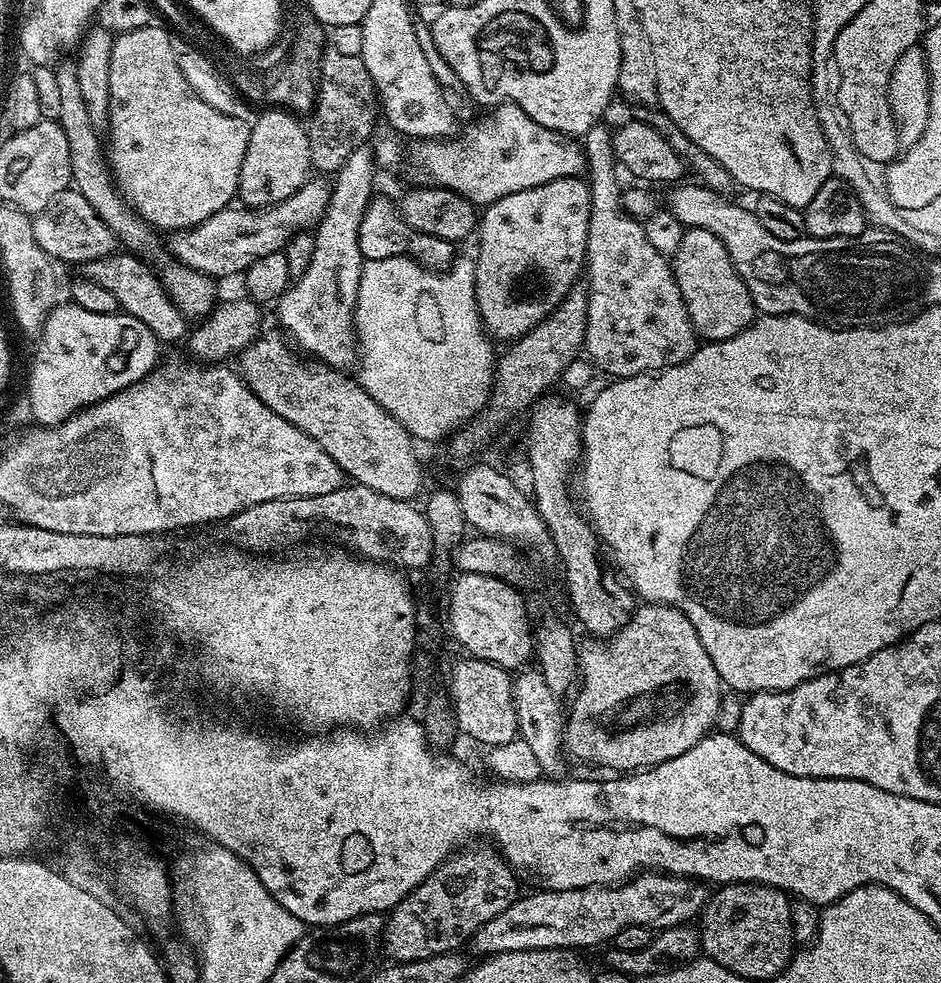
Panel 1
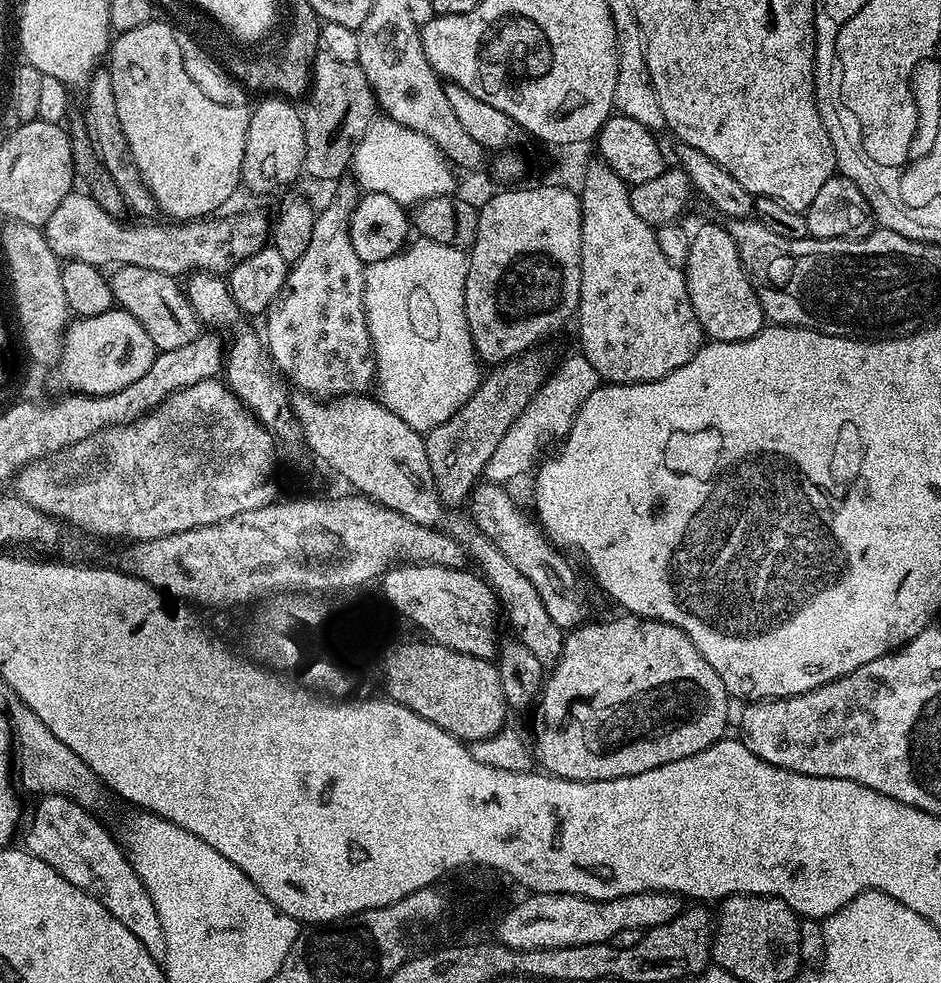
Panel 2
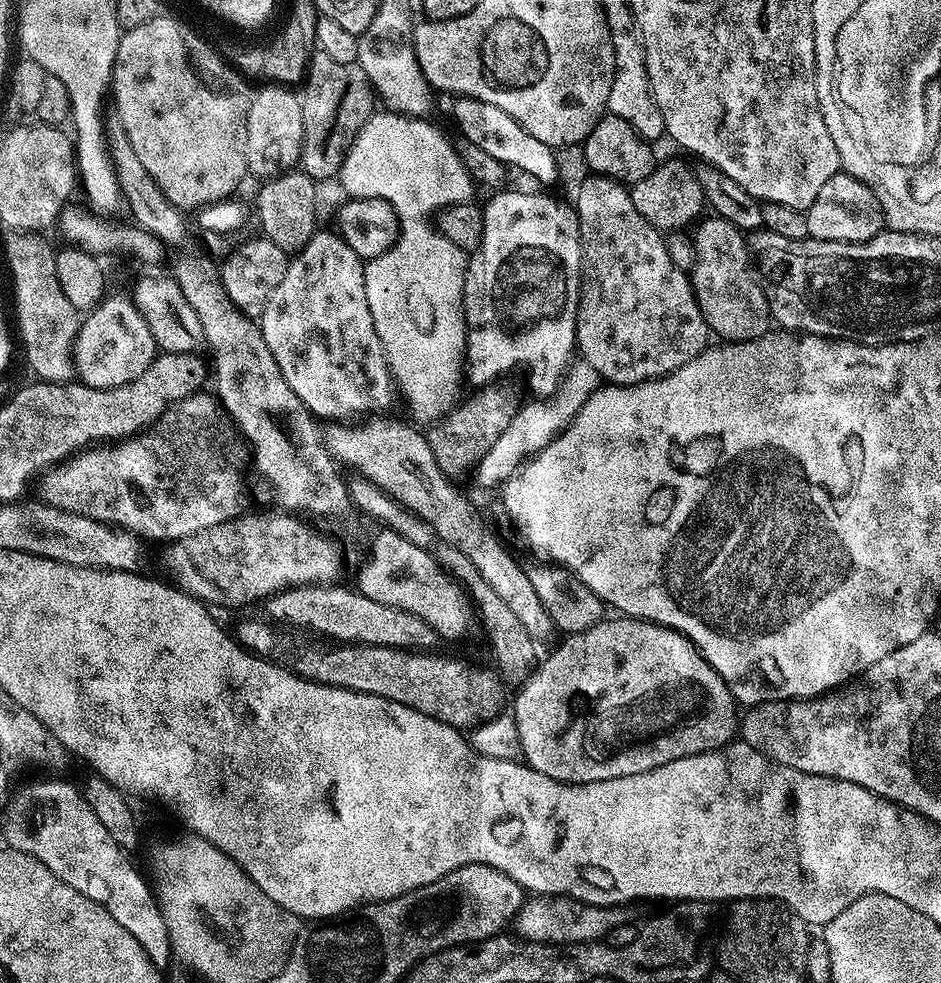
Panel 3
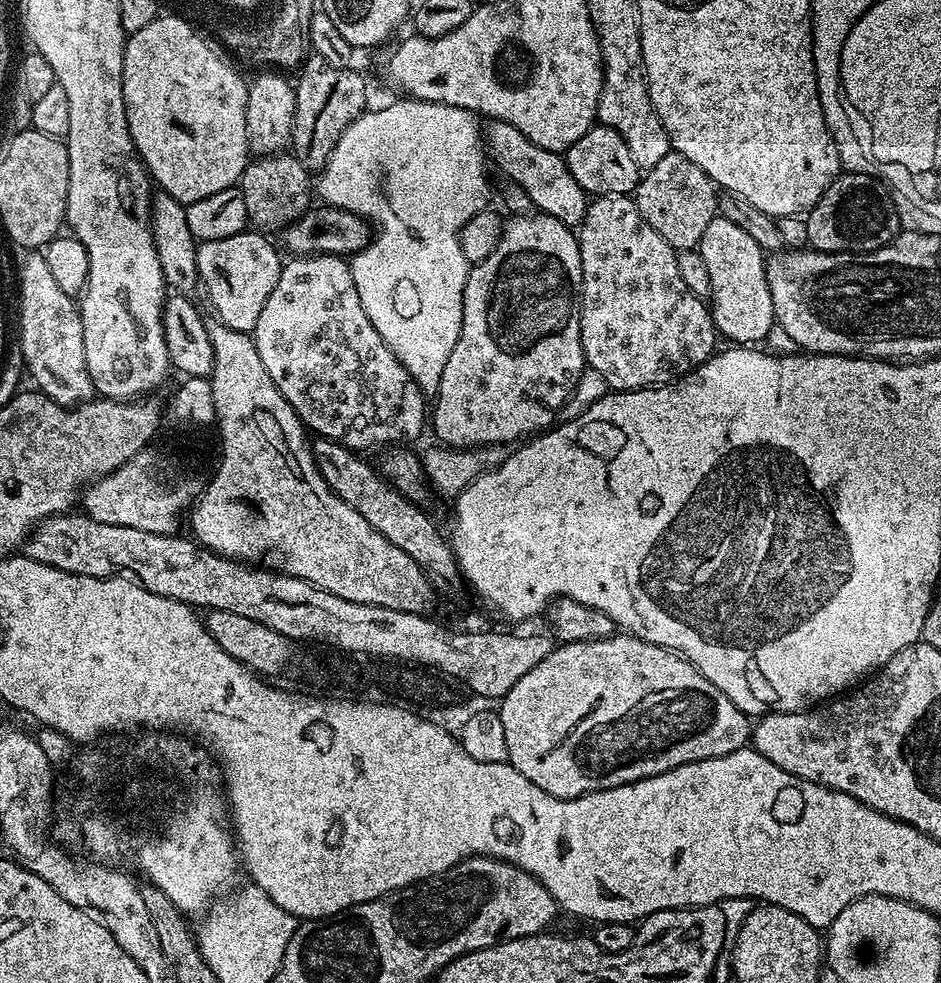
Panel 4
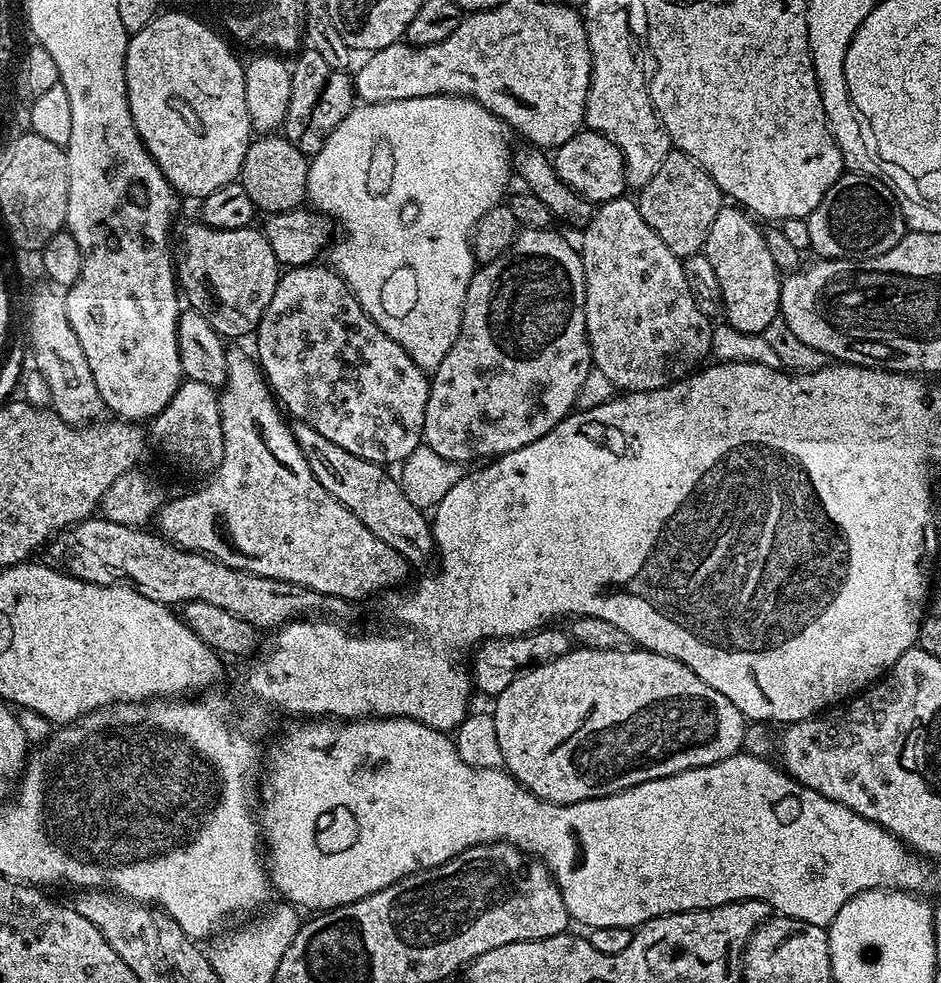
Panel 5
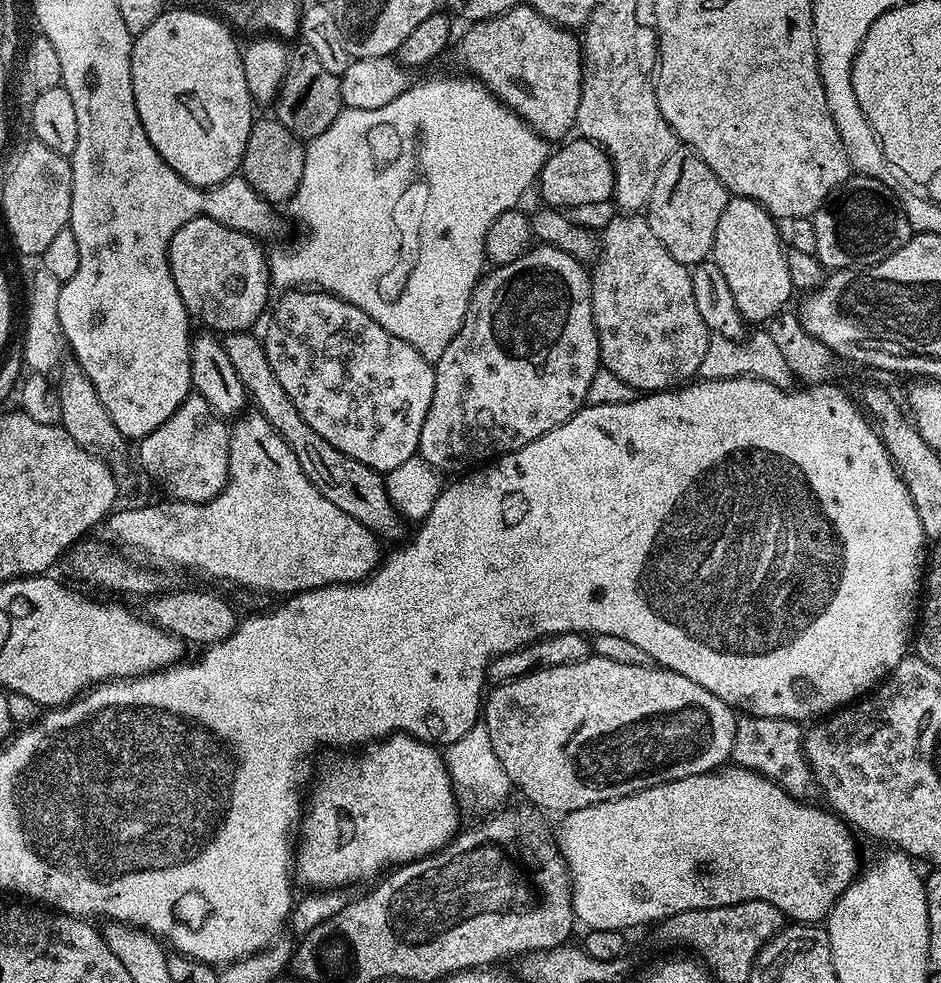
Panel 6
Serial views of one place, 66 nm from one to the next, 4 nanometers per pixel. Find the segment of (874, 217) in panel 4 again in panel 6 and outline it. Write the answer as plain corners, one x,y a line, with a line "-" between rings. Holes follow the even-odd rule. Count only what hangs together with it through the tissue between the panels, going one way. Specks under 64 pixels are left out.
853,174
832,193
828,203
811,217
818,242
815,257
824,269
877,264
882,262
882,258
890,258
894,250
898,250
914,235
897,193
892,193
888,186
883,180

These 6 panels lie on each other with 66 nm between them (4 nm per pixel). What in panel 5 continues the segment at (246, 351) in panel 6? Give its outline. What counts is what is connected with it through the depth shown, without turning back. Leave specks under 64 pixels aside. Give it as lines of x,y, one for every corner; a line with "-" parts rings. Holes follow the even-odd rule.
299,422
291,425
298,450
302,450
302,458
306,458
306,466
322,482
322,486
331,496
338,498
374,538
382,538
386,546
398,550
409,565
424,564
433,559
432,526
429,517
402,490
399,479
395,475
387,476
385,469
366,458
358,458
358,454
350,454
350,450
342,450
342,446
330,442
330,438
318,434
314,426

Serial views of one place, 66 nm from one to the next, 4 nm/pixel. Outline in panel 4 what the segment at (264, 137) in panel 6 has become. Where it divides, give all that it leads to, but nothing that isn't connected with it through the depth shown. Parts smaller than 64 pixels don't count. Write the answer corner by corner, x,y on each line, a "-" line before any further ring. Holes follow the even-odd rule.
291,154
256,156
249,159
248,165
240,175
238,187
246,202
248,219
257,229
265,233
279,233
308,211
314,200
314,180
307,168

